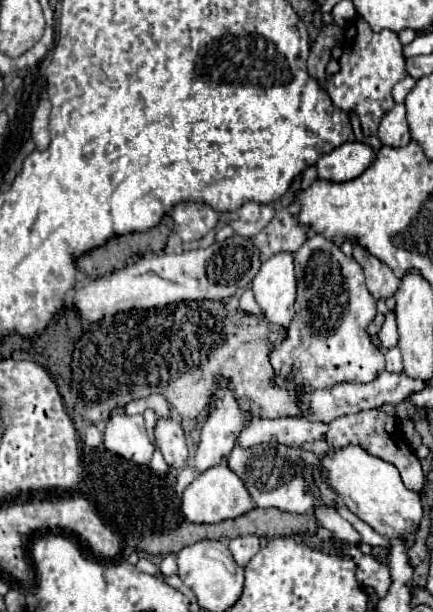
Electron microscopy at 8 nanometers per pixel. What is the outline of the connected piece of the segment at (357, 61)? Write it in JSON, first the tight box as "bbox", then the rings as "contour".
{"bbox":[328,17,406,135],"contour":[[[356,17],[356,21],[344,33],[342,49],[344,55],[340,59],[340,71],[328,77],[328,93],[332,97],[334,91],[334,105],[338,105],[342,111],[358,113],[364,135],[376,135],[380,119],[394,107],[390,93],[392,87],[406,77],[402,43],[394,31],[384,29],[374,33],[366,21]]]}

